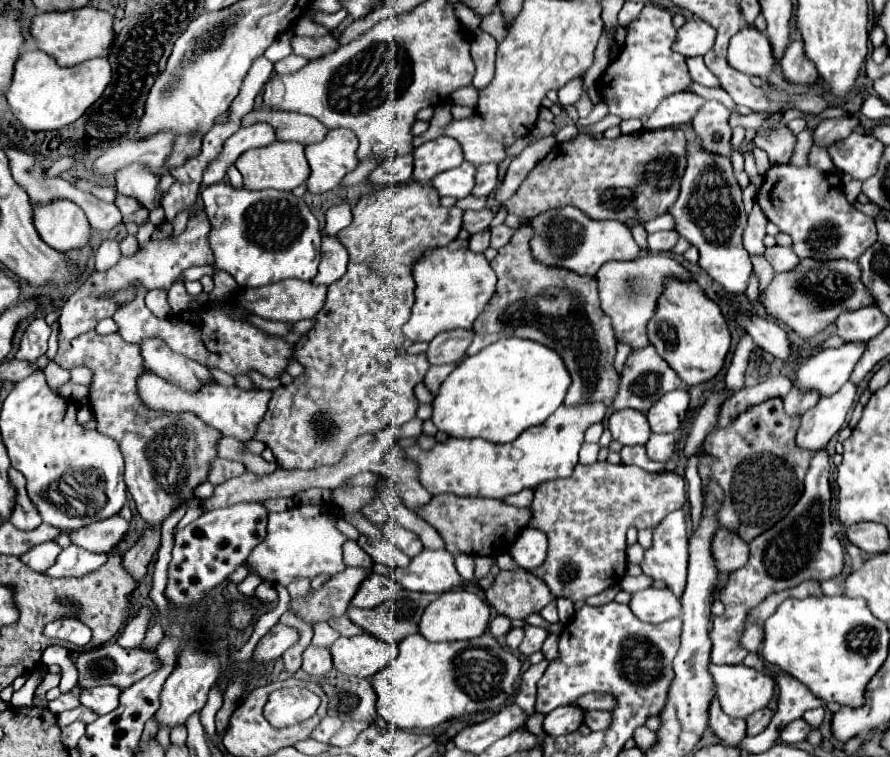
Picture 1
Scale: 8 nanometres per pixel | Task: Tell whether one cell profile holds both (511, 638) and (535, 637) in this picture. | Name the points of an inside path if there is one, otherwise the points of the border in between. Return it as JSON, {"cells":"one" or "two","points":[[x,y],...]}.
{"cells":"two","points":[[517,652],[518,647],[522,644],[523,638],[526,636],[526,629],[524,628]]}

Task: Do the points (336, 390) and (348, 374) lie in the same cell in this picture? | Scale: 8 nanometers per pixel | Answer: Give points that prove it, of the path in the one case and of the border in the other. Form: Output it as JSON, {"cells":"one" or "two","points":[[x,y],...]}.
{"cells":"one","points":[[340,396]]}

